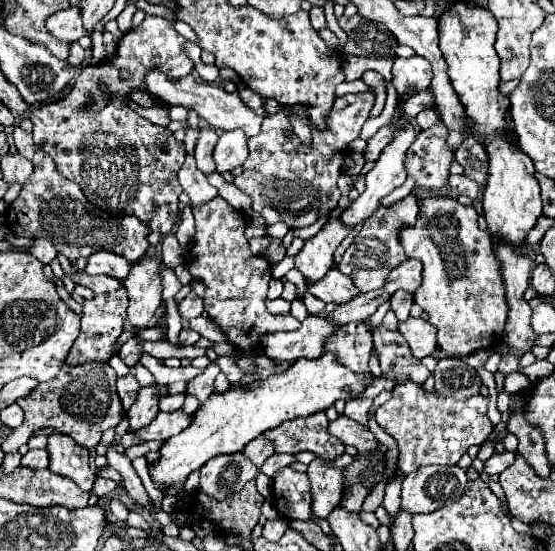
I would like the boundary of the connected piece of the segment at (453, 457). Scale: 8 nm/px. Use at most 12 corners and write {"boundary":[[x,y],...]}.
{"boundary":[[402,383],[374,417],[398,469],[456,465],[492,431],[488,399]]}

